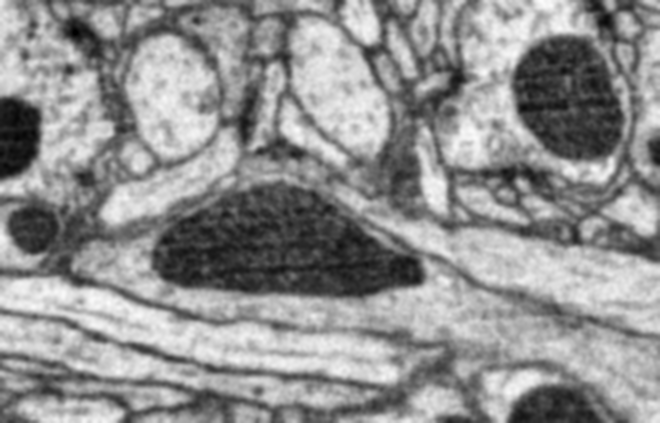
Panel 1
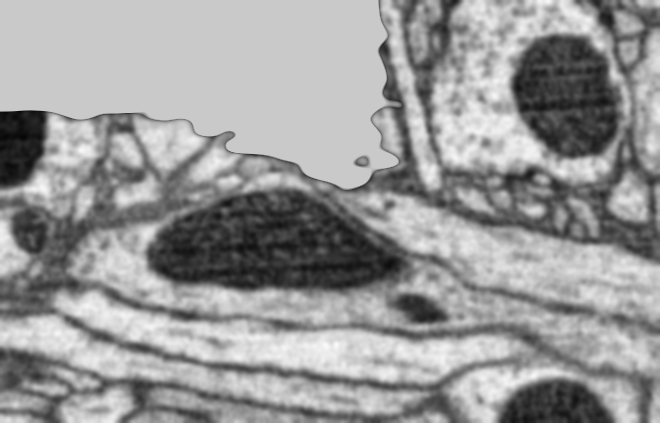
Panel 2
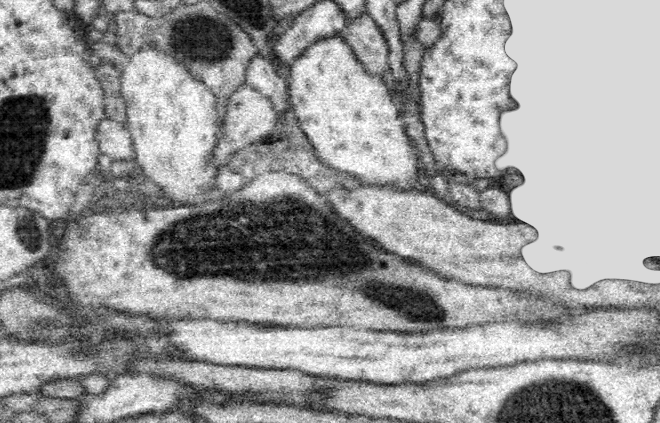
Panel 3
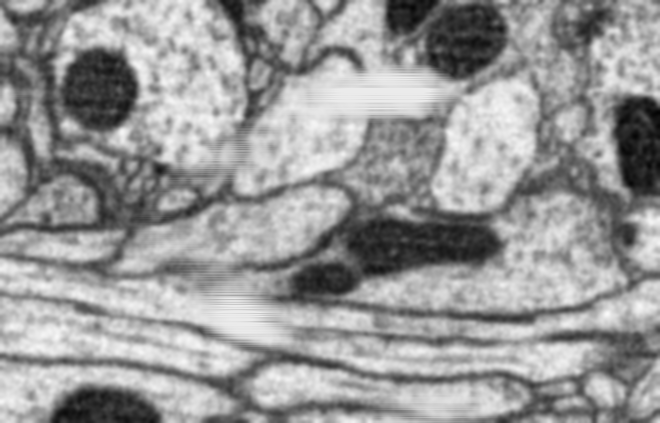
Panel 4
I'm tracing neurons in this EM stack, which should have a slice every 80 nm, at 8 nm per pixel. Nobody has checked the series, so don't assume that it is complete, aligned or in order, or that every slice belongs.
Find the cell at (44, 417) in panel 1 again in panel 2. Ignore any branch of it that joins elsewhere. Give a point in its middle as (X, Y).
(87, 413)

